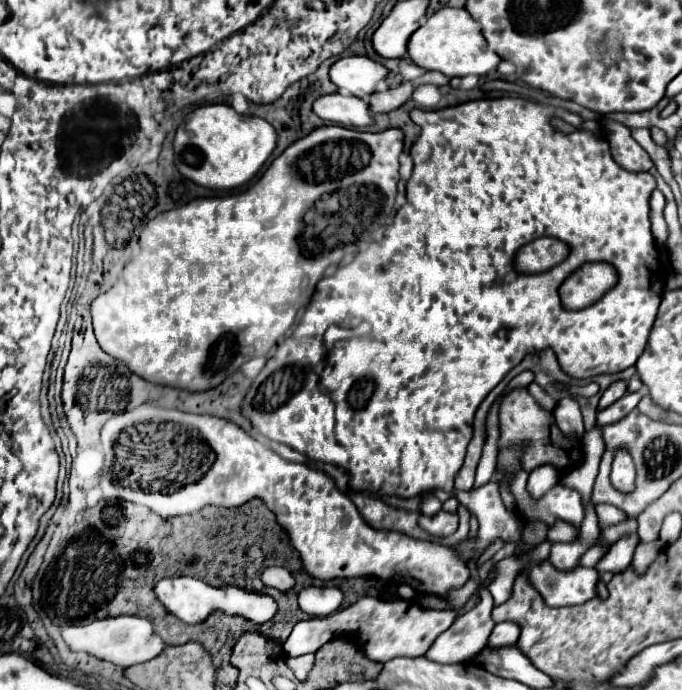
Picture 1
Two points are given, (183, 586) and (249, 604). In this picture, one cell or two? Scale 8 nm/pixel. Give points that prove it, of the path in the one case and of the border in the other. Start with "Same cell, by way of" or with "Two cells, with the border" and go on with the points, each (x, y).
Same cell, by way of (247, 604)

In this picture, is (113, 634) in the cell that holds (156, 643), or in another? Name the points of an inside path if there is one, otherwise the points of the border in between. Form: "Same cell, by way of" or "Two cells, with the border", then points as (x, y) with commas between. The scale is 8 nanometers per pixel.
Same cell, by way of (139, 643)

